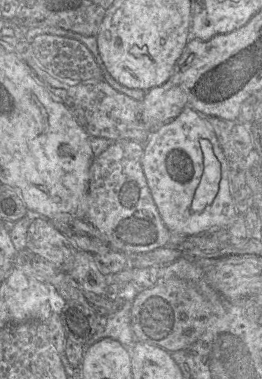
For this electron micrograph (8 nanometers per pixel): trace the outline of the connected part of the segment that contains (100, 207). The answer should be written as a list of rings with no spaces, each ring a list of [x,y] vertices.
[[[120,140],[120,141],[115,141],[114,144],[110,146],[106,151],[104,151],[99,158],[94,159],[90,167],[90,181],[89,181],[88,192],[86,194],[86,220],[91,224],[93,224],[103,235],[107,237],[110,244],[112,245],[112,249],[121,251],[126,255],[143,254],[161,247],[176,248],[179,249],[180,251],[189,250],[193,248],[197,248],[201,250],[201,248],[197,246],[193,246],[191,241],[187,241],[189,236],[175,234],[171,232],[163,223],[158,208],[148,188],[146,177],[144,175],[144,171],[142,167],[143,154],[144,154],[143,144],[131,140]]]

